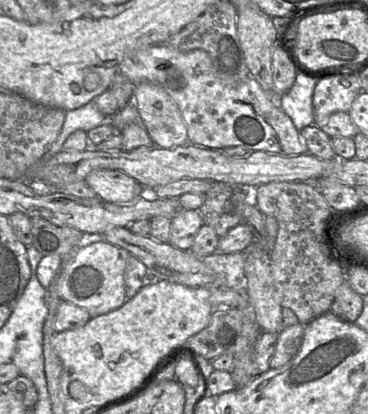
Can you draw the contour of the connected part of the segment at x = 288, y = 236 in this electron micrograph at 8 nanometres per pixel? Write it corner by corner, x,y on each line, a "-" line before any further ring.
271,182
256,186
256,207
265,215
273,216
278,223
278,233
270,254
271,275
281,297
281,306
291,309
302,325
308,325
318,316
330,311
336,291
344,282
344,269
328,256
323,237
324,220
332,209
313,183

